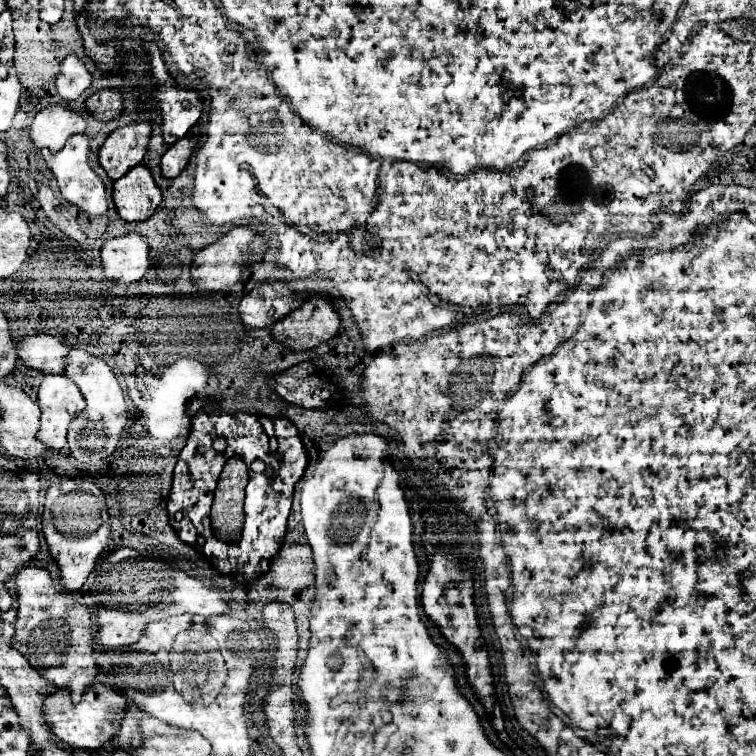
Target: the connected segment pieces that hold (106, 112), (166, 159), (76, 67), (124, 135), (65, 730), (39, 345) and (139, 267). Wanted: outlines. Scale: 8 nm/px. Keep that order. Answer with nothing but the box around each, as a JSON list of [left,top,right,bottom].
[[86,87,122,119],[160,143,192,179],[56,53,92,101],[100,121,152,179],[44,683,128,749],[18,335,72,373],[100,233,152,283]]

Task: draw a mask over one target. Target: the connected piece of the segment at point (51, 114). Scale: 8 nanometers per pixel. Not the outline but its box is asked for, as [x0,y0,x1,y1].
[30,103,86,151]

